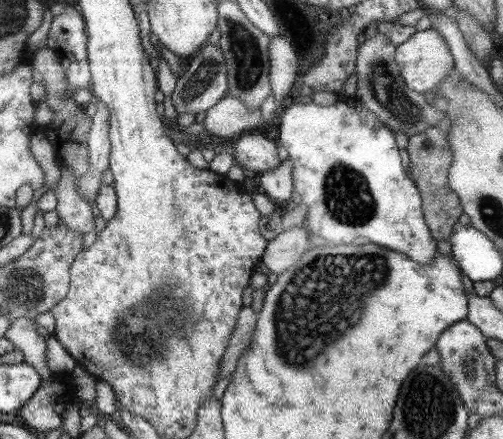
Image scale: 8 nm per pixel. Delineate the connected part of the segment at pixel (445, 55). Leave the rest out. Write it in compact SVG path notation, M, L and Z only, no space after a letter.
M434 27L417 31L407 41L400 44L396 48L395 59L404 83L412 91L421 94L435 91L440 82L455 69L455 57L452 55L451 47L444 39L444 35Z

